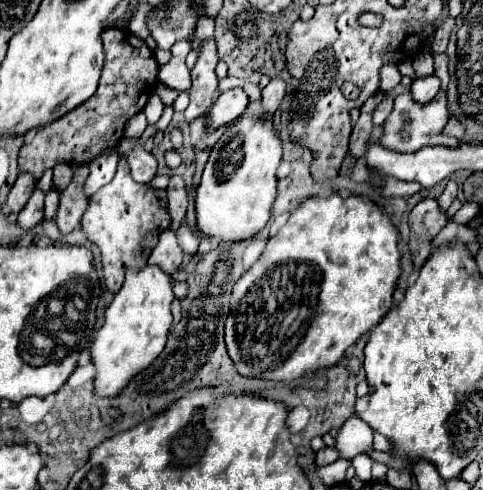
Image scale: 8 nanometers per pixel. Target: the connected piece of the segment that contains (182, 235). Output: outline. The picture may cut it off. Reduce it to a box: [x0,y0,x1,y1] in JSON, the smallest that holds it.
[177,222,199,254]

